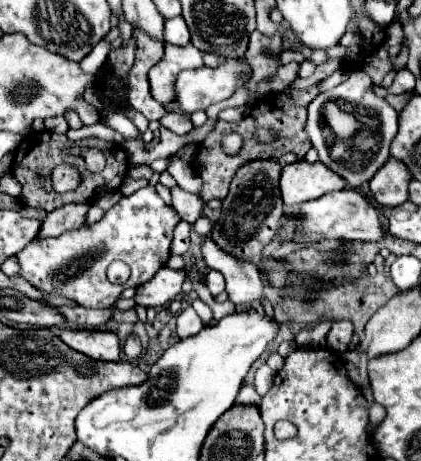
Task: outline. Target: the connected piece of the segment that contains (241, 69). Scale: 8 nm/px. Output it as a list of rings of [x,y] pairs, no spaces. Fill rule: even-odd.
[[[223,58],[219,62],[219,66],[215,66],[215,68],[201,66],[201,68],[193,68],[193,70],[181,70],[175,80],[175,102],[179,104],[181,112],[187,116],[191,116],[197,110],[207,110],[209,106],[231,98],[245,84],[243,76],[249,76],[249,74],[251,74],[251,68],[245,58],[241,58],[241,60]]]

